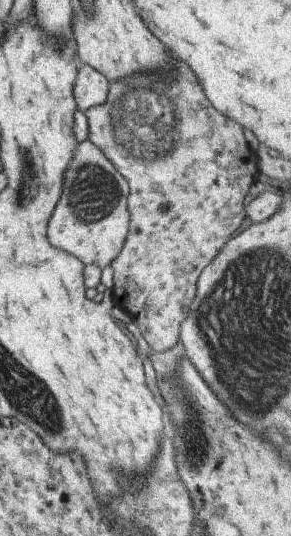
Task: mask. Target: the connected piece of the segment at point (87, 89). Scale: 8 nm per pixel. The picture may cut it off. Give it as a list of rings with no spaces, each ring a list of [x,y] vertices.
[[[83,65],[76,70],[75,82],[73,82],[73,102],[75,108],[81,113],[93,106],[105,102],[109,82],[88,65]]]

